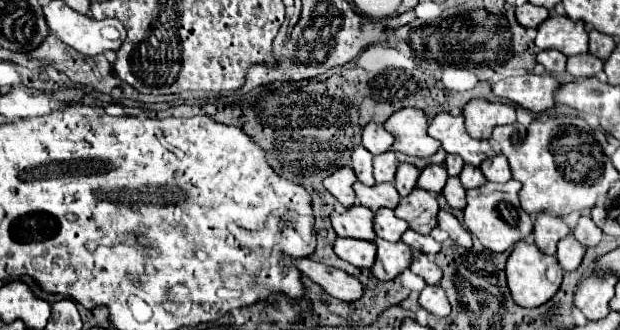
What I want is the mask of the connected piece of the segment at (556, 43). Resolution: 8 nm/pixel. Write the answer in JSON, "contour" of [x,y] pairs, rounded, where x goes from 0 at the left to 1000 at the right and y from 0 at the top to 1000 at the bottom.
{"contour":[[[885,52],[869,76],[863,136],[869,148],[898,148],[911,167],[947,161],[947,82],[940,64],[924,64],[918,52]]]}

